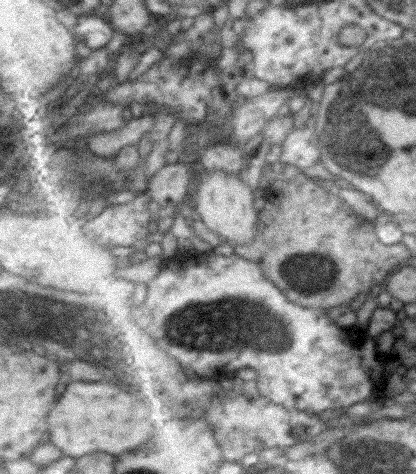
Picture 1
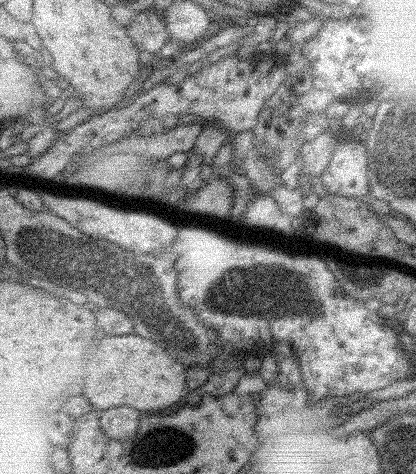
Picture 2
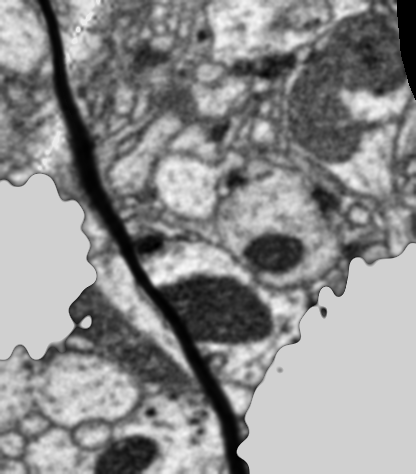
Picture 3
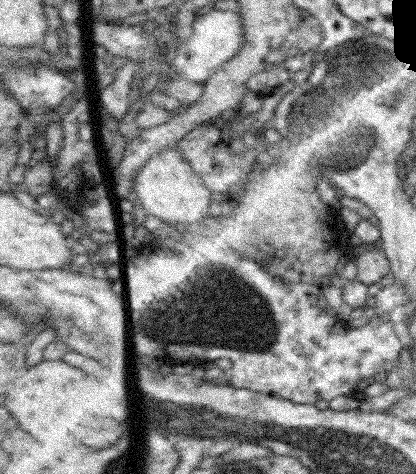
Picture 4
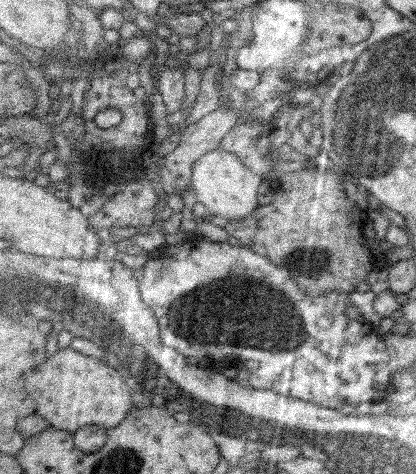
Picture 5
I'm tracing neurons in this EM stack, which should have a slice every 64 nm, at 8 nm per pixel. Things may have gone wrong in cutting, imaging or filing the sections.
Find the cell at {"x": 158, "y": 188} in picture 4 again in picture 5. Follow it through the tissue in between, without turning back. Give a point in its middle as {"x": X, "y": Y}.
{"x": 223, "y": 183}

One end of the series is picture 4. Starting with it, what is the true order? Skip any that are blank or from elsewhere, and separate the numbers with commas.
4, 5, 3, 1, 2

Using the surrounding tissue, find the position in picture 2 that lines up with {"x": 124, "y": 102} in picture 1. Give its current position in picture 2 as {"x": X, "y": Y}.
{"x": 176, "y": 109}

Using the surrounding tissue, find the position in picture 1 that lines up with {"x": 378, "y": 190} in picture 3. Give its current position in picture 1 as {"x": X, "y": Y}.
{"x": 408, "y": 213}

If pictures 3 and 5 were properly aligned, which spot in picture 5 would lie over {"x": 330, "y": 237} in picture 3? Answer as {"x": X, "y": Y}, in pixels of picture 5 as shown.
{"x": 365, "y": 251}

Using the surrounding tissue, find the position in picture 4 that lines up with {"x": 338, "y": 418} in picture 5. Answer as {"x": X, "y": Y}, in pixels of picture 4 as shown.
{"x": 314, "y": 413}

